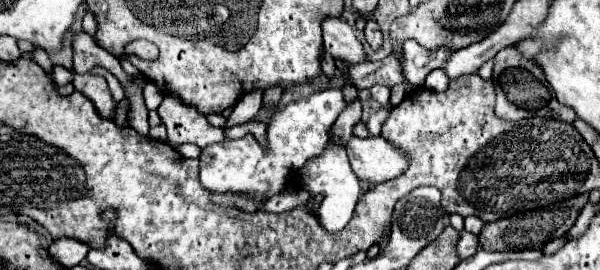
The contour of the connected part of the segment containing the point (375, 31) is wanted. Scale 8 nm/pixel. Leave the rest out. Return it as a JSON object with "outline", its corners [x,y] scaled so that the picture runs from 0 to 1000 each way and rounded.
{"outline":[[[613,67],[613,89],[610,89],[610,111],[607,111],[607,133],[610,133],[610,156],[617,163],[620,185],[633,185],[637,178],[637,126],[633,126],[633,104],[630,89]]]}

